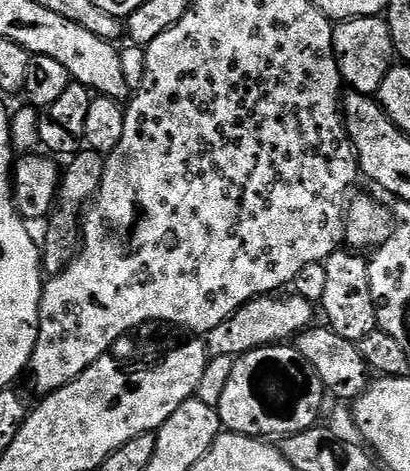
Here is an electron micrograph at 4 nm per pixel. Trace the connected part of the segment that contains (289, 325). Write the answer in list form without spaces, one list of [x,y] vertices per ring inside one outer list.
[[[260,296],[251,302],[246,302],[239,311],[225,324],[217,324],[209,335],[209,350],[214,356],[229,356],[238,358],[240,354],[248,354],[262,346],[273,346],[294,339],[305,330],[312,329],[311,322],[317,318],[317,310],[303,298],[279,298],[283,296]]]

